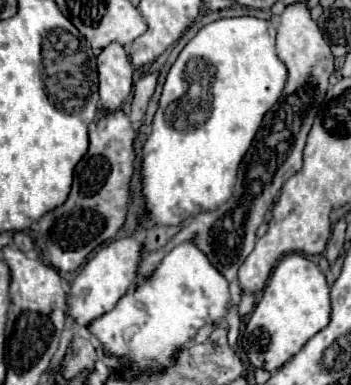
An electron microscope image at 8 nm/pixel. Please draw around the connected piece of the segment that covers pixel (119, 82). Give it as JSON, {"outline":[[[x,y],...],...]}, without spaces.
{"outline":[[[111,42],[97,56],[99,94],[107,110],[119,110],[133,88],[133,65],[125,48]]]}

